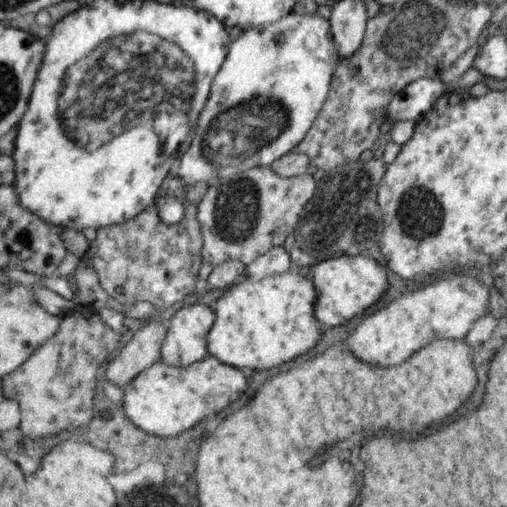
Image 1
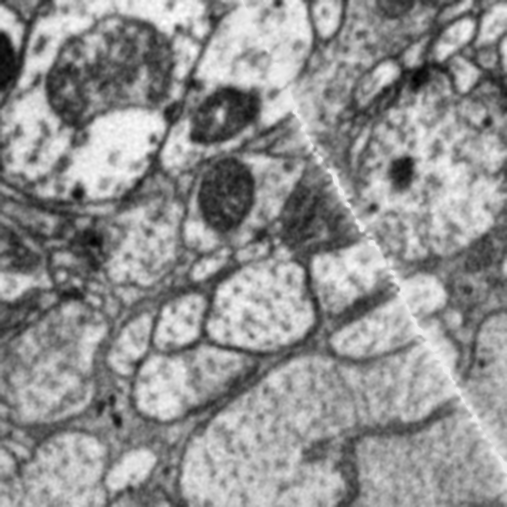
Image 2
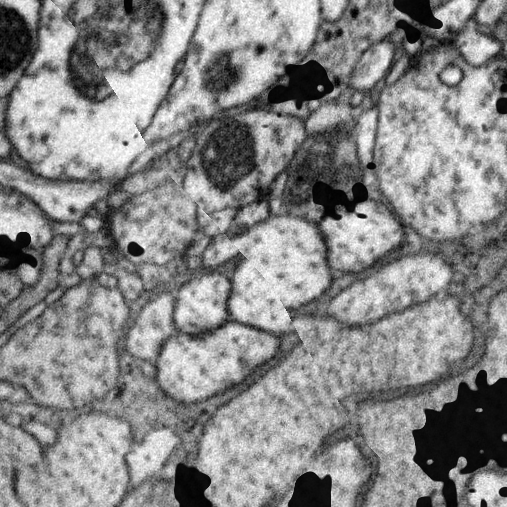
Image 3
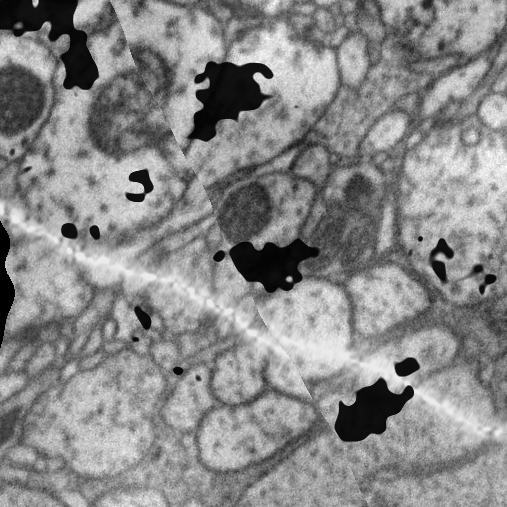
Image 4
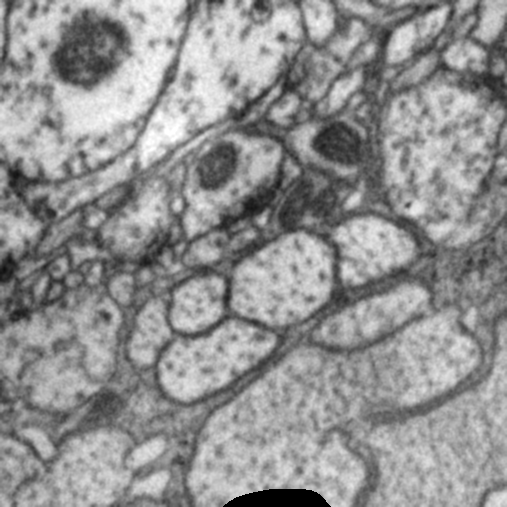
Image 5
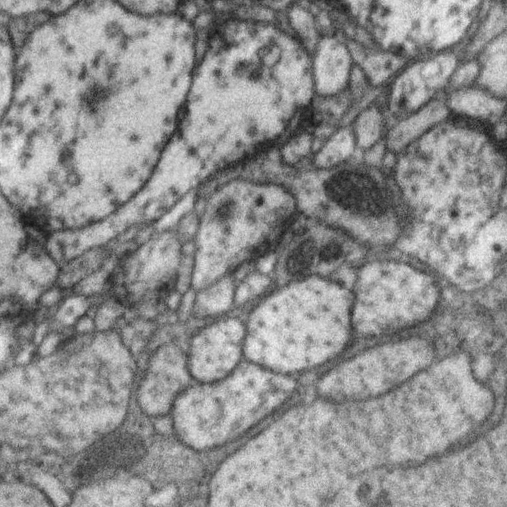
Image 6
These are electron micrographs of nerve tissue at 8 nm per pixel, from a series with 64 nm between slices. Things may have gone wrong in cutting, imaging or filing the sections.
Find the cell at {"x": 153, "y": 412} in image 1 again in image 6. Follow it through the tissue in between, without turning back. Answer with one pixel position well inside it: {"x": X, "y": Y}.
{"x": 208, "y": 416}

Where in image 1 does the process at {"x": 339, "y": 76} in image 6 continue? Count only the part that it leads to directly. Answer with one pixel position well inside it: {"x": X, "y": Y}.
{"x": 348, "y": 18}

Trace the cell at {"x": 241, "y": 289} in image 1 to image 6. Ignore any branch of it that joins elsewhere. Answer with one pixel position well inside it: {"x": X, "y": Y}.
{"x": 296, "y": 330}

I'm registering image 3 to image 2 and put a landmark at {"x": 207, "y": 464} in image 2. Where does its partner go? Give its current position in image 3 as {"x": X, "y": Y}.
{"x": 226, "y": 440}

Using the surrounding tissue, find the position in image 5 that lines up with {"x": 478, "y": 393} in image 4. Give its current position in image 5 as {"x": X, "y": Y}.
{"x": 463, "y": 332}

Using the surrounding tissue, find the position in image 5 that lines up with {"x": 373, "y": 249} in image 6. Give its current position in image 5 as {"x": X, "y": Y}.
{"x": 361, "y": 207}

